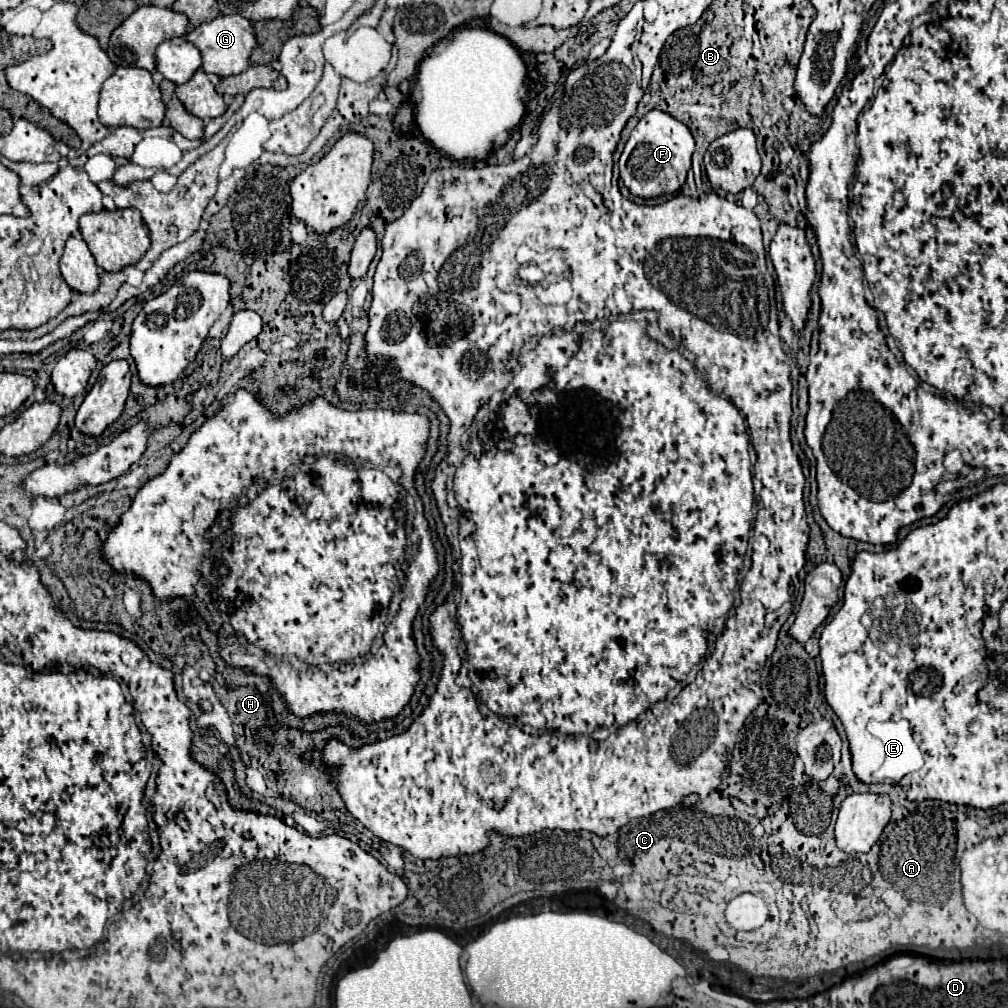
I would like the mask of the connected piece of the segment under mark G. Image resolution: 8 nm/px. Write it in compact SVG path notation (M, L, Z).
M237 14L235 16L217 16L211 22L203 22L197 28L189 30L185 34L185 40L195 44L197 50L201 52L201 58L203 58L201 68L205 72L217 74L221 78L241 74L243 70L247 70L249 56L255 46L255 34L253 34L251 22L243 16L237 16Z

